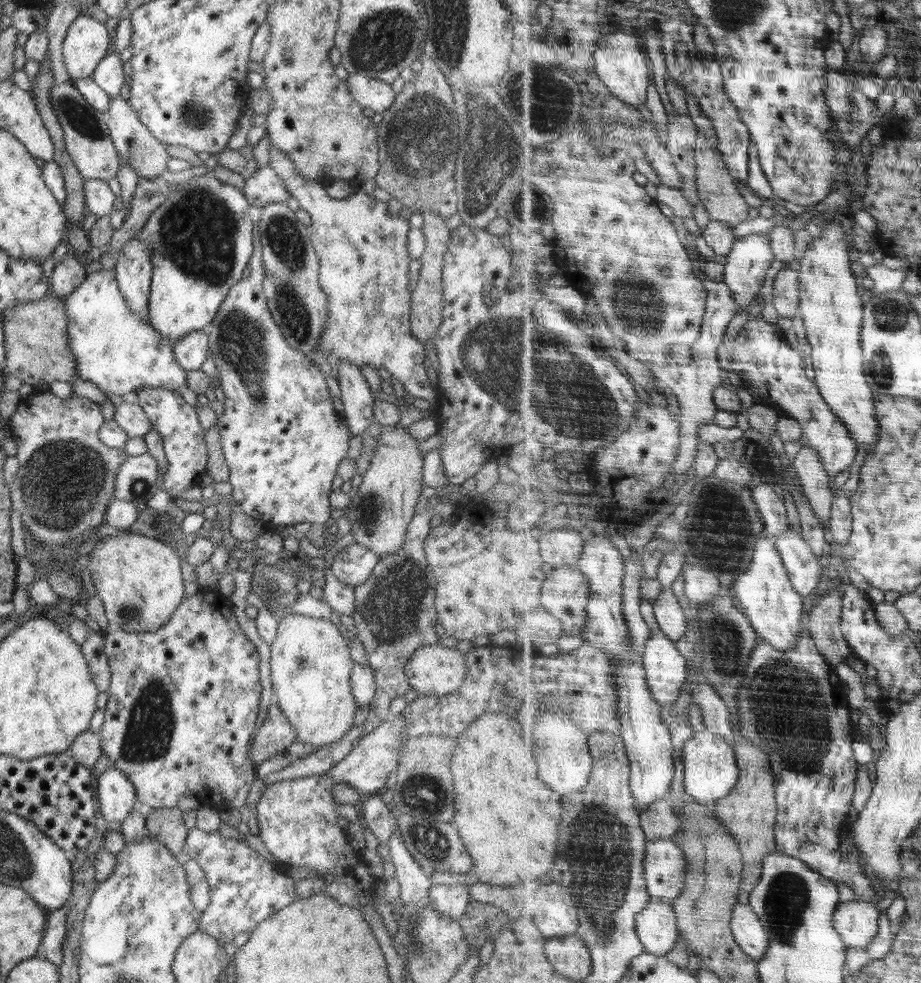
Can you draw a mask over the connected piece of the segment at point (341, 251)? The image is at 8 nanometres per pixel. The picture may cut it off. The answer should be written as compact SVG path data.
M270 142L270 149L269 149L269 165L274 169L274 171L276 171L276 173L278 173L278 177L280 177L280 179L282 179L282 181L284 181L284 188L286 188L286 190L288 191L289 196L295 197L298 201L299 208L304 209L304 211L308 212L309 216L311 217L311 224L309 227L310 242L312 243L315 253L318 255L318 258L319 258L319 283L320 283L320 286L322 286L322 288L324 289L324 292L326 292L326 296L328 296L328 323L326 323L326 327L324 327L324 331L322 331L322 337L320 337L320 343L318 343L318 346L316 347L316 351L314 351L311 356L313 364L316 365L317 367L319 367L320 371L326 372L326 374L330 374L330 376L333 376L335 379L338 378L338 372L340 372L340 367L338 367L338 366L340 366L340 362L350 362L350 364L354 364L354 366L356 366L356 367L360 367L361 365L368 365L368 366L372 366L372 368L374 368L374 370L380 370L380 368L384 368L384 370L388 370L388 372L390 372L391 376L393 378L396 378L396 380L398 380L398 382L400 382L400 384L402 384L404 390L408 394L412 394L412 396L414 396L414 398L430 401L430 403L432 403L432 408L430 408L430 410L432 410L433 415L435 415L434 410L435 410L436 406L438 406L436 404L437 396L436 396L436 391L432 388L432 386L430 384L428 375L426 375L426 369L424 366L424 358L425 358L426 350L424 349L424 344L422 342L420 342L420 340L416 340L416 338L414 338L414 335L411 332L410 312L412 312L413 282L412 282L412 280L410 280L410 275L409 275L410 262L412 261L410 259L410 254L408 253L408 230L411 229L409 220L406 220L406 218L401 217L399 215L399 213L394 214L394 215L390 214L390 208L388 207L388 204L386 204L386 202L383 202L382 200L379 200L378 198L375 198L374 195L372 195L370 192L363 192L363 190L356 190L355 194L351 194L350 196L347 196L346 198L343 198L343 199L336 199L336 198L330 197L330 195L328 195L328 193L326 192L325 187L320 186L320 184L316 183L315 181L307 180L306 178L304 178L304 176L300 176L300 174L296 174L296 170L294 170L294 164L292 164L292 162L290 162L290 160L288 160L288 158L286 158L286 156L284 156L284 154L282 154L282 152L280 152L280 150L278 150L278 148L276 148L276 146L274 146L274 144L272 144L272 142Z

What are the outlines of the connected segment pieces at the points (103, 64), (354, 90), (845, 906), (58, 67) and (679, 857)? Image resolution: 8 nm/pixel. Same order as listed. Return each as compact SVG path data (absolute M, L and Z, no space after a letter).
M113 52L104 56L96 68L91 77L92 81L100 86L111 99L120 96L125 83L127 66L124 65L119 54Z
M360 74L350 75L346 79L350 95L360 103L360 106L371 108L376 113L388 110L397 94L388 82L376 78L367 78Z
M855 899L841 904L835 926L849 948L869 948L880 935L882 914L876 902Z
M66 2L54 4L52 14L47 18L46 31L49 38L48 60L54 82L61 84L71 80L64 64L62 48L64 38L72 22L79 16L78 10Z
M658 839L647 845L645 861L648 888L653 898L674 903L686 888L686 852L674 839Z

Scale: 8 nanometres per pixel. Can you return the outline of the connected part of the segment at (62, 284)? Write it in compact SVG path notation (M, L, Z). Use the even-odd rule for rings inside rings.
M72 253L56 261L52 276L49 278L53 296L63 298L70 294L77 286L80 286L87 273L84 265L78 262L77 256Z

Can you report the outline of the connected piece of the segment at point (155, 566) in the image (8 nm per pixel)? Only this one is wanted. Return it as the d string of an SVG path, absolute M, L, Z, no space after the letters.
M128 530L100 540L90 555L88 569L112 628L133 633L156 632L170 620L186 596L178 551L167 540Z

